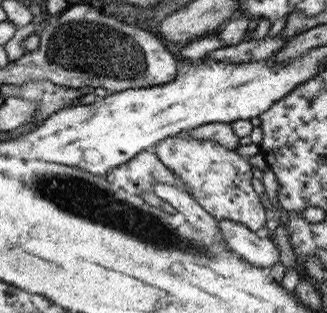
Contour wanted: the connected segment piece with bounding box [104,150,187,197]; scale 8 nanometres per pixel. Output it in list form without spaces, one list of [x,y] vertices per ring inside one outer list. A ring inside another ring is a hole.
[[[143,150],[131,160],[111,168],[104,177],[126,193],[139,197],[141,193],[153,193],[153,183],[167,183],[187,191],[185,184],[171,170],[167,170],[151,150]]]

